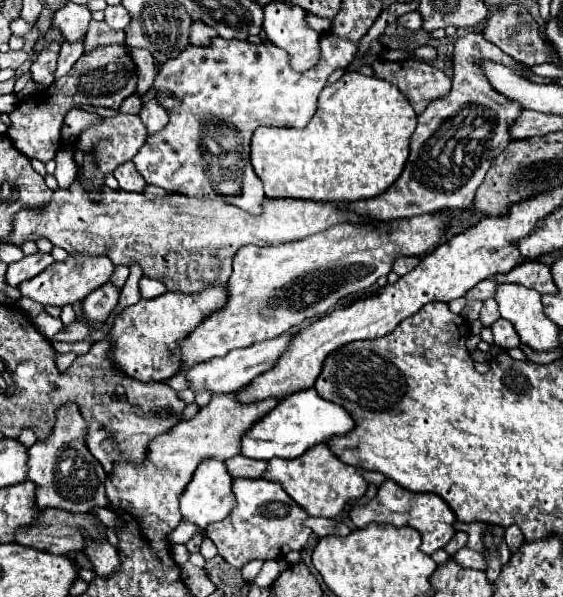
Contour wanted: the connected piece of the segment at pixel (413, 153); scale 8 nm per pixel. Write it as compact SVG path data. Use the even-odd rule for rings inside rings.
M468 32L456 38L452 88L442 100L432 100L418 116L418 128L410 140L410 156L404 172L384 194L350 202L352 210L388 222L472 204L474 192L482 184L494 156L502 154L506 144L510 144L510 124L514 124L518 112L522 112L514 100L506 100L506 96L498 96L498 92L490 88L486 74L478 68L482 60L506 64L522 78L532 74L528 66L518 64L518 60L506 56L496 44L490 44L482 32Z

